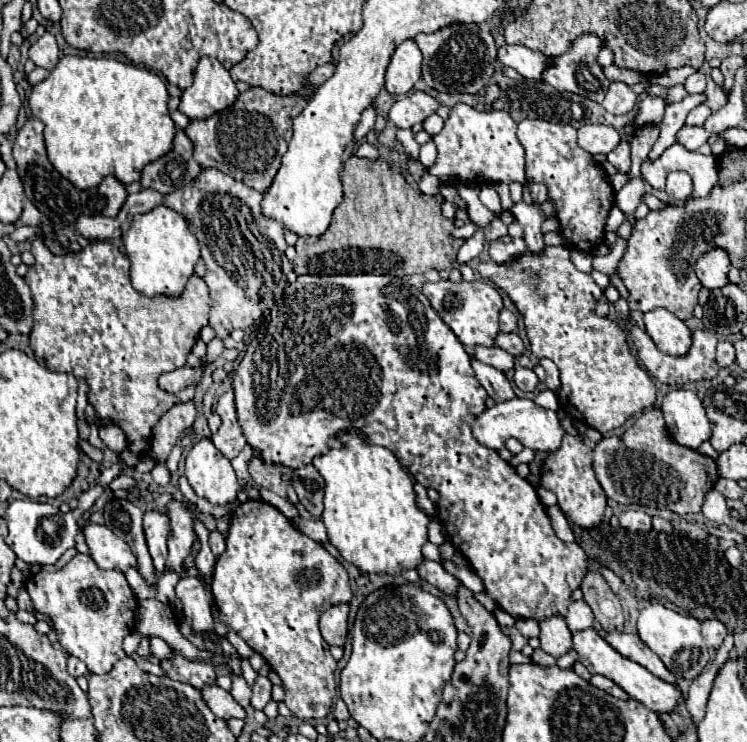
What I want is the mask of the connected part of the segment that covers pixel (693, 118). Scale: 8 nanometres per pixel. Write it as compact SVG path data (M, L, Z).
M698 105L694 107L688 117L686 117L686 125L692 125L692 127L700 127L704 125L704 121L710 117L710 108L708 105Z

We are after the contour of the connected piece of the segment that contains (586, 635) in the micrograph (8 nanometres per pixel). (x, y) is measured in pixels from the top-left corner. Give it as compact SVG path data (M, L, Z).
M584 629L584 631L576 631L572 635L574 639L574 651L578 653L580 663L594 675L600 673L608 679L612 679L616 685L620 685L632 699L640 701L642 705L646 705L648 709L656 711L656 713L670 713L672 709L676 709L678 701L680 701L680 689L676 685L670 685L662 679L658 679L656 675L652 675L648 669L644 669L642 665L630 661L628 657L620 655L616 649L612 649L608 645L608 641L596 631L596 629Z

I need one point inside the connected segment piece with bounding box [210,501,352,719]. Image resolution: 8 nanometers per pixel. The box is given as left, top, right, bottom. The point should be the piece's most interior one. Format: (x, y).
(272, 583)

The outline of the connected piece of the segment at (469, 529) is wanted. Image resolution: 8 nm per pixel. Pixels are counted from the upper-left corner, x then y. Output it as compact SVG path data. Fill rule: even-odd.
M300 275L296 283L288 285L284 289L284 295L280 301L276 301L276 307L272 309L272 319L260 331L258 335L246 349L246 355L240 363L240 367L234 373L234 395L236 395L236 411L238 411L238 421L242 425L246 441L262 451L262 461L274 463L274 465L288 465L288 467L304 467L308 465L316 455L324 455L332 447L342 447L342 443L336 439L338 433L348 431L348 429L358 429L366 443L370 445L382 445L390 449L400 465L424 487L432 487L440 493L440 499L436 503L438 507L438 519L446 527L446 537L452 541L454 549L460 551L472 571L480 577L484 583L484 591L488 597L496 601L496 605L510 613L512 617L520 619L534 619L536 623L542 623L544 619L550 619L554 615L564 617L568 605L572 603L572 591L580 587L586 569L588 569L588 557L584 557L584 551L578 543L564 543L562 539L556 537L550 517L540 503L536 489L522 479L516 469L500 459L500 455L494 449L488 449L480 445L470 431L472 421L486 409L486 389L480 385L480 381L474 375L474 369L470 365L472 357L464 349L464 345L458 341L458 337L452 333L452 329L436 315L436 311L430 307L428 299L424 293L408 283L404 283L400 277L394 275Z

